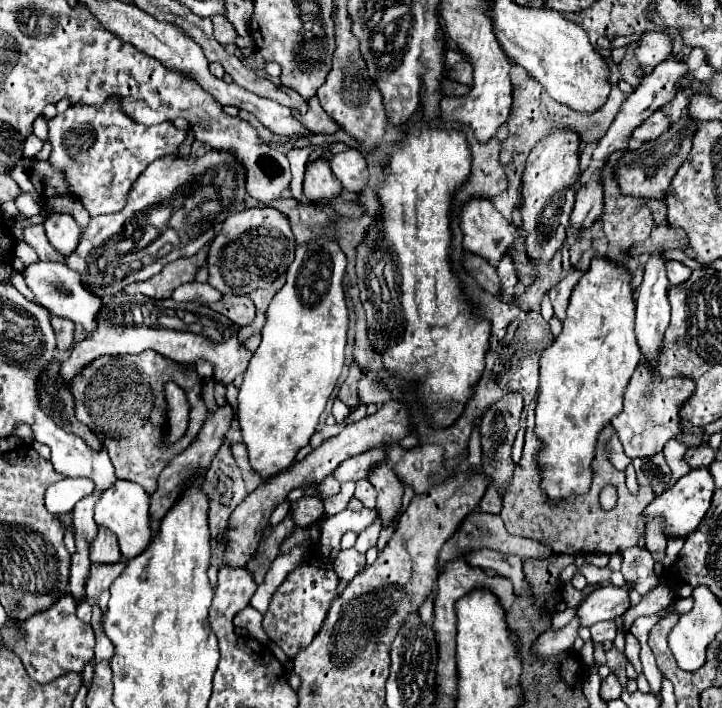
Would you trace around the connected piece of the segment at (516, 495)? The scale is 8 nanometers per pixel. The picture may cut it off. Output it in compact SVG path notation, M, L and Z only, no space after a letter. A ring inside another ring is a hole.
M533 403L527 411L527 433L525 433L525 449L523 457L515 467L515 475L509 483L509 489L503 497L503 511L501 519L505 523L505 529L511 535L529 537L545 547L549 547L555 555L567 553L567 555L613 555L621 553L637 543L639 533L643 531L643 509L651 503L655 497L651 487L641 487L639 495L631 495L625 487L625 471L617 471L609 461L609 439L605 439L605 445L597 449L597 457L593 461L593 485L587 495L575 497L561 505L547 503L545 493L539 487L539 471L535 467L535 453L541 449L541 441L533 433ZM605 485L615 485L619 491L617 507L611 511L603 511L599 507L599 491Z

